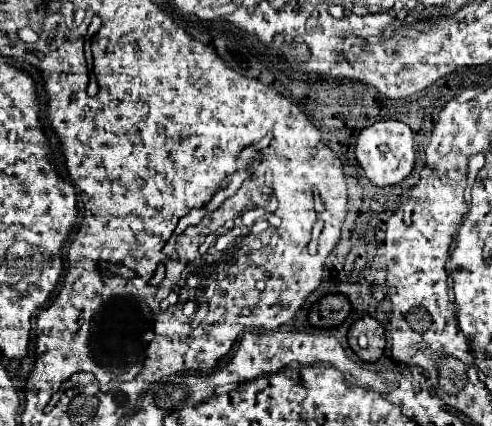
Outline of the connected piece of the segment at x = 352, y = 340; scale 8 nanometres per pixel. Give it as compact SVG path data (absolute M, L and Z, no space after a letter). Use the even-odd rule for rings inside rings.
M365 315L351 325L351 329L347 333L347 341L359 359L373 363L383 355L385 331L379 321Z

